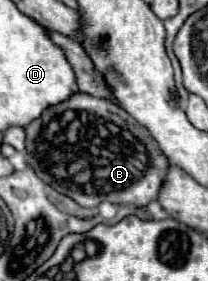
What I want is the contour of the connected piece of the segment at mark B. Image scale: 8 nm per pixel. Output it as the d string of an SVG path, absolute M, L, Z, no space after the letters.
M76 91L76 95L72 95L72 99L66 99L64 103L58 103L56 107L46 107L40 115L40 119L34 119L32 123L28 123L26 129L26 161L28 165L36 171L36 175L48 183L52 189L56 189L62 195L68 195L70 199L74 199L78 205L82 207L98 207L98 203L102 201L110 201L110 203L120 203L120 205L146 205L150 201L154 201L158 197L158 191L162 187L162 181L166 177L168 171L168 159L164 157L164 153L158 149L156 139L152 139L152 135L140 127L124 109L120 109L116 103L108 101L108 99L96 99L92 95L84 95L82 91Z

